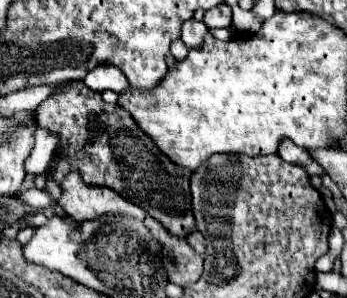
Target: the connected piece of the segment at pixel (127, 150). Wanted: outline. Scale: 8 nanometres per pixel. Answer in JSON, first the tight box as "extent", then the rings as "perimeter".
{"extent":[36,82,196,236],"perimeter":[[[70,82],[64,90],[48,96],[38,108],[36,108],[36,124],[40,128],[50,130],[56,138],[56,156],[54,156],[54,168],[50,174],[54,176],[56,184],[60,184],[72,170],[78,170],[82,176],[82,182],[88,186],[106,186],[126,198],[128,202],[140,206],[146,210],[152,218],[162,222],[172,234],[186,236],[196,228],[192,218],[192,198],[190,198],[190,170],[176,166],[156,144],[154,140],[140,130],[140,126],[134,122],[134,118],[118,104],[106,104],[102,96],[94,90],[90,90],[84,82]]]}

